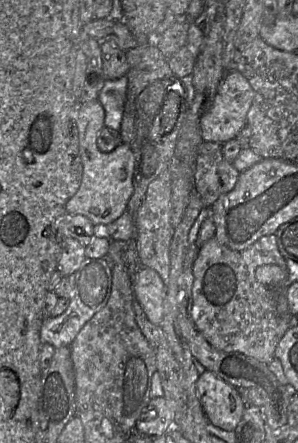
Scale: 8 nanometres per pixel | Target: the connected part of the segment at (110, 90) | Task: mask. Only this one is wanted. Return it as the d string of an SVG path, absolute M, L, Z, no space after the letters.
M123 76L116 80L106 80L98 94L97 100L105 111L104 127L115 132L120 129L126 89L127 78Z

